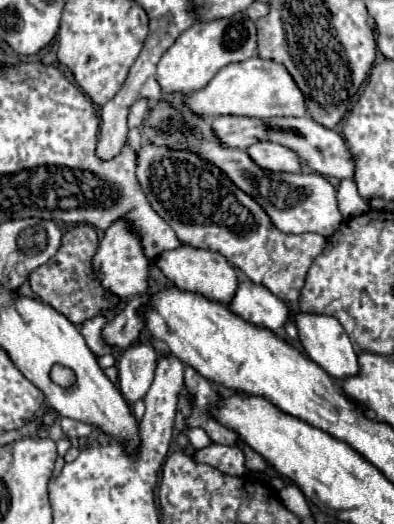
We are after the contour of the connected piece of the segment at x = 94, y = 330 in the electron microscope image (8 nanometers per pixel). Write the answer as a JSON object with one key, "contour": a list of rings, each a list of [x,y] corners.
{"contour":[[[98,315],[98,317],[86,321],[86,323],[80,327],[80,331],[82,331],[84,339],[86,339],[86,345],[90,347],[90,351],[92,351],[96,357],[102,357],[102,355],[114,351],[114,347],[108,345],[108,343],[104,343],[104,337],[102,337],[102,329],[104,329],[106,323],[108,323],[108,319],[106,319],[104,315]]]}

